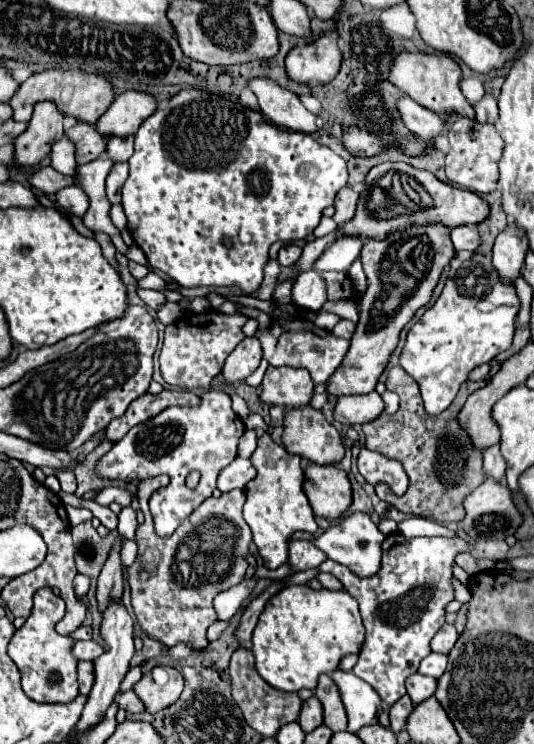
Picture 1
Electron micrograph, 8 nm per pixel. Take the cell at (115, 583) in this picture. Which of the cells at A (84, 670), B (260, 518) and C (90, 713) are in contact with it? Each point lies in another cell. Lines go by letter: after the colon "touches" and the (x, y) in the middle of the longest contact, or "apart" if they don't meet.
A: apart
B: apart
C: touches (108, 603)

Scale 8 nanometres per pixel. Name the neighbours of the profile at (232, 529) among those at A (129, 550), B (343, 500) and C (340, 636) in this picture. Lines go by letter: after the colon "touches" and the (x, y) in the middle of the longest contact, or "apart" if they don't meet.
A: touches (137, 555)
B: apart
C: apart

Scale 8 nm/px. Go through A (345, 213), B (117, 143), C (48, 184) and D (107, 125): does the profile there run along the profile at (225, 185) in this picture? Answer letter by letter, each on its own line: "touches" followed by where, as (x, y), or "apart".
A: touches (337, 193)
B: touches (133, 149)
C: apart
D: touches (145, 119)

